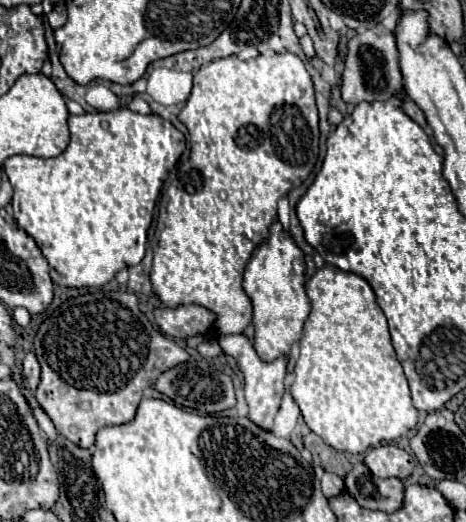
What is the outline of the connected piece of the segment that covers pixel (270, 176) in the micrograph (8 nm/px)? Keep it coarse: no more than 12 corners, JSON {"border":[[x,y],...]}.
{"border":[[245,46],[193,74],[151,284],[219,334],[319,154],[313,82]]}

